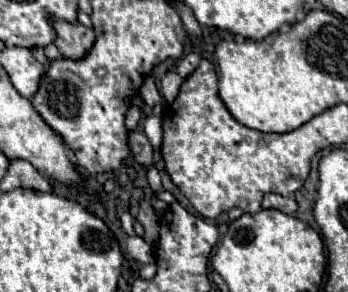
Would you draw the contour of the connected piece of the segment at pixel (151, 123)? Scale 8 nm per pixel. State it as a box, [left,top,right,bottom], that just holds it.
[144,115,162,149]

